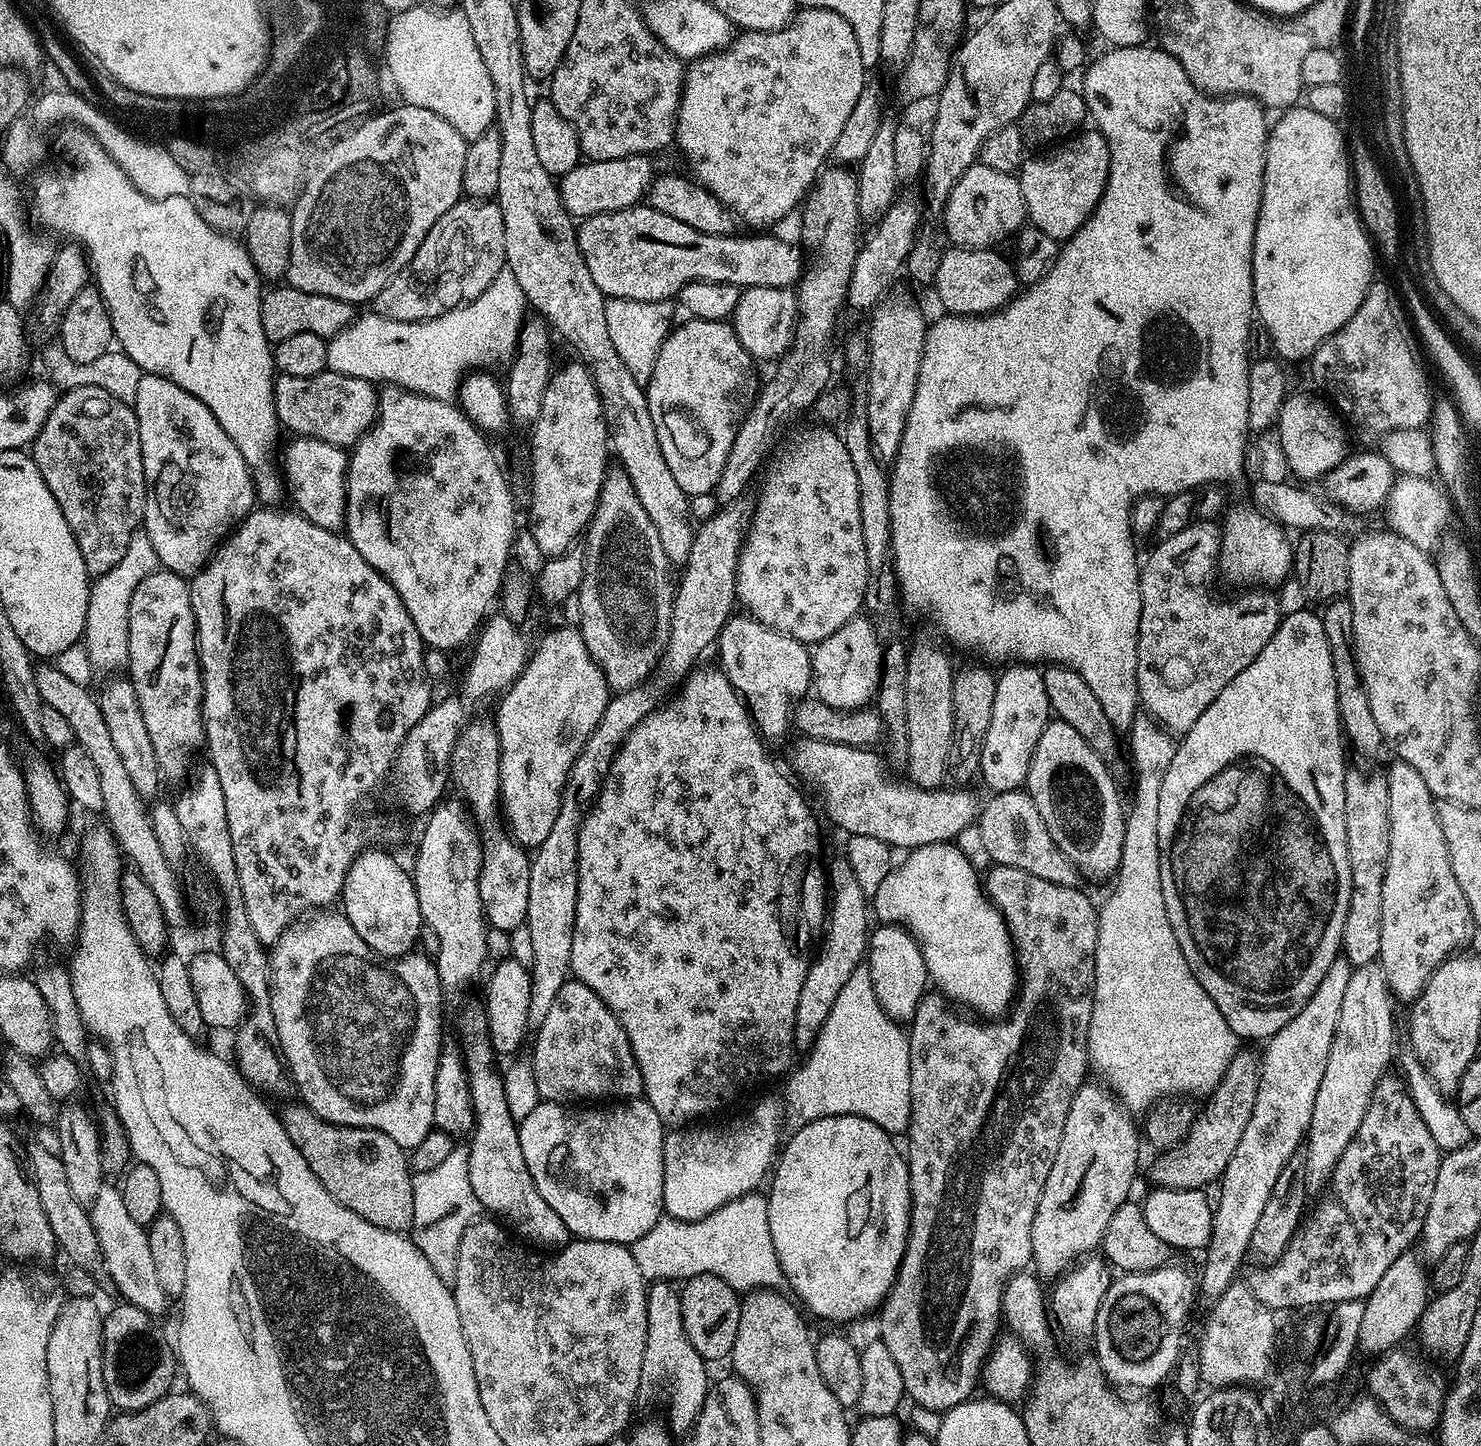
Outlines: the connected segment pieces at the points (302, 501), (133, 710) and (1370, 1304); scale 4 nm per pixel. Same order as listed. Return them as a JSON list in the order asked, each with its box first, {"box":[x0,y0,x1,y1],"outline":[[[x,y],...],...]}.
[{"box":[282,436,349,532],"outline":[[[309,436],[289,439],[284,448],[282,479],[287,495],[292,496],[295,511],[306,517],[314,526],[322,526],[331,532],[344,528],[346,514],[346,490],[348,489],[349,453],[330,442],[315,440]]]},{"box":[98,678,162,798],"outline":[[[112,678],[108,685],[101,692],[98,692],[102,718],[106,718],[106,727],[110,730],[110,738],[114,742],[114,747],[118,749],[122,762],[126,765],[126,771],[129,774],[130,782],[134,782],[134,790],[140,792],[141,797],[148,798],[160,788],[162,773],[158,766],[158,758],[154,754],[154,744],[150,742],[150,734],[146,731],[146,722],[142,719],[142,708],[138,706],[138,694],[134,694],[134,686],[131,680],[127,678]]]},{"box":[1356,1250,1430,1354],"outline":[[[1412,1250],[1394,1258],[1390,1270],[1382,1274],[1378,1286],[1374,1286],[1374,1290],[1364,1301],[1362,1324],[1358,1328],[1356,1340],[1359,1351],[1383,1354],[1392,1351],[1407,1336],[1411,1337],[1429,1299],[1430,1272],[1425,1261]]]}]

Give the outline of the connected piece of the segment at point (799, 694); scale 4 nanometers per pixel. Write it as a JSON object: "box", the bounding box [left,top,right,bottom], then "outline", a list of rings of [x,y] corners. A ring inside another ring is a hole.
{"box":[718,614,812,741],"outline":[[[747,614],[729,616],[720,632],[718,667],[747,705],[752,723],[765,741],[790,732],[790,706],[809,695],[812,658],[802,642],[766,626]]]}

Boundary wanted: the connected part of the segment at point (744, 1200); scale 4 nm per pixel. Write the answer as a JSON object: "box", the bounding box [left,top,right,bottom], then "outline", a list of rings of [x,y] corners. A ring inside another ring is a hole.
{"box":[630,1191,785,1294],"outline":[[[759,1191],[734,1198],[701,1220],[675,1220],[665,1215],[630,1247],[648,1282],[683,1282],[698,1274],[714,1274],[741,1294],[762,1288],[776,1290],[785,1283],[778,1254],[774,1254],[774,1238],[770,1238],[768,1198]]]}

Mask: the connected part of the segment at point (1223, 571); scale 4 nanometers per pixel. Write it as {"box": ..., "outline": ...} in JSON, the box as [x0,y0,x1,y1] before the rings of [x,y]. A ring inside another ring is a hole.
{"box":[1218,507,1293,586],"outline":[[[1229,507],[1223,513],[1224,524],[1222,523],[1222,531],[1220,534],[1220,558],[1218,561],[1218,572],[1222,577],[1225,576],[1232,584],[1240,584],[1236,586],[1272,586],[1268,584],[1280,584],[1293,571],[1293,545],[1289,542],[1284,534],[1285,529],[1281,527],[1267,513],[1259,510],[1251,510],[1247,512],[1244,508]]]}

